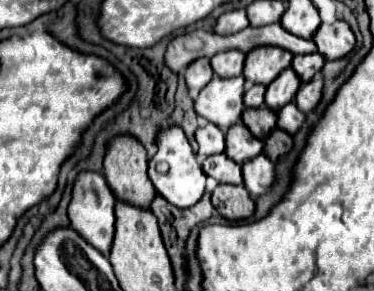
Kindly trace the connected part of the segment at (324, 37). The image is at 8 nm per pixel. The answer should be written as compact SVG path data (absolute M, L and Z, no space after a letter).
M335 21L331 25L321 23L313 35L313 43L325 59L339 59L355 47L355 35L347 21Z

